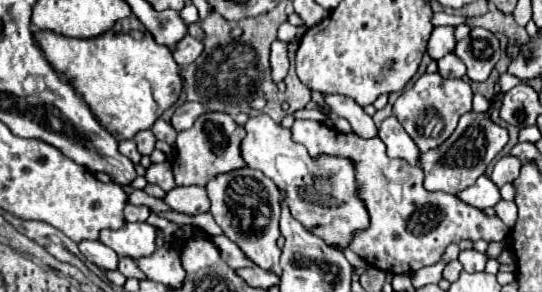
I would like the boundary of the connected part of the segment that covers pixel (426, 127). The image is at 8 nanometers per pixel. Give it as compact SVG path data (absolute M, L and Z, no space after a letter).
M440 73L422 75L408 91L394 103L394 117L402 123L406 133L414 139L422 153L442 145L456 129L458 119L472 109L472 89L464 79L446 79Z

